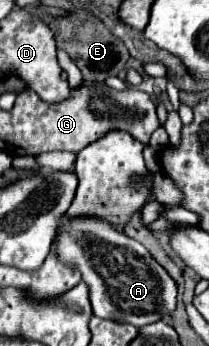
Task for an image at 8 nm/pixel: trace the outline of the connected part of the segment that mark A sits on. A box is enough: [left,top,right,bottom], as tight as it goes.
[54,214,178,328]

